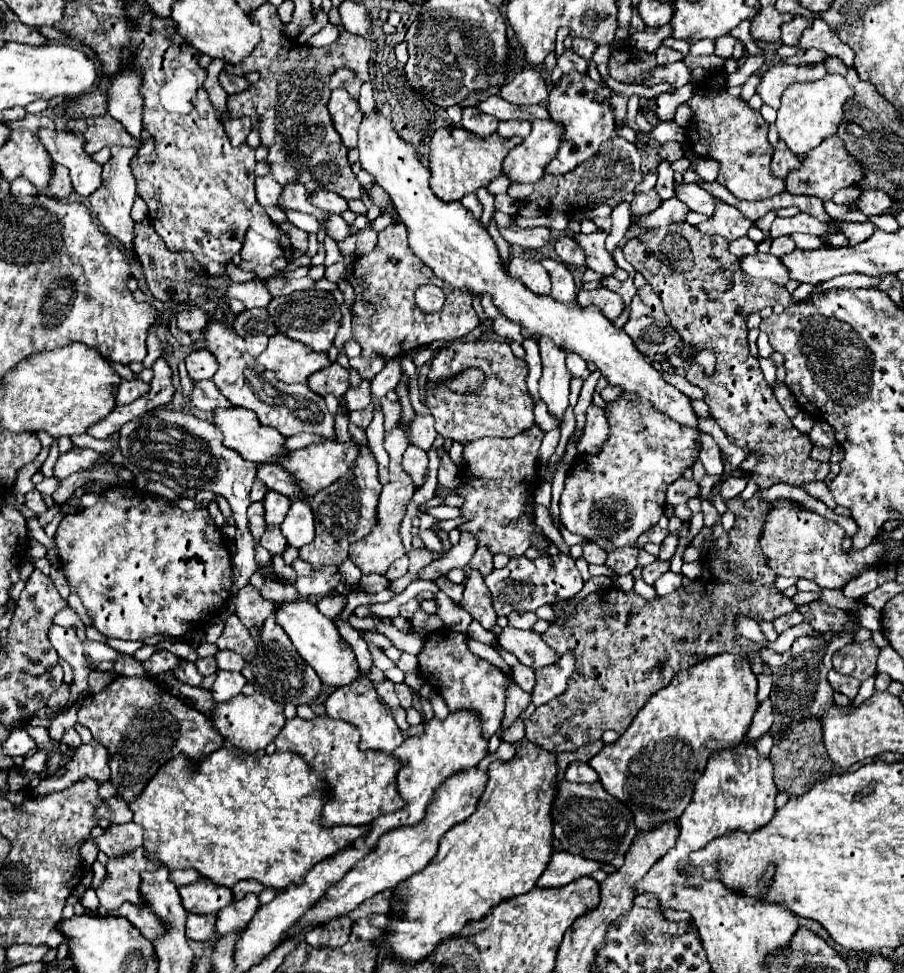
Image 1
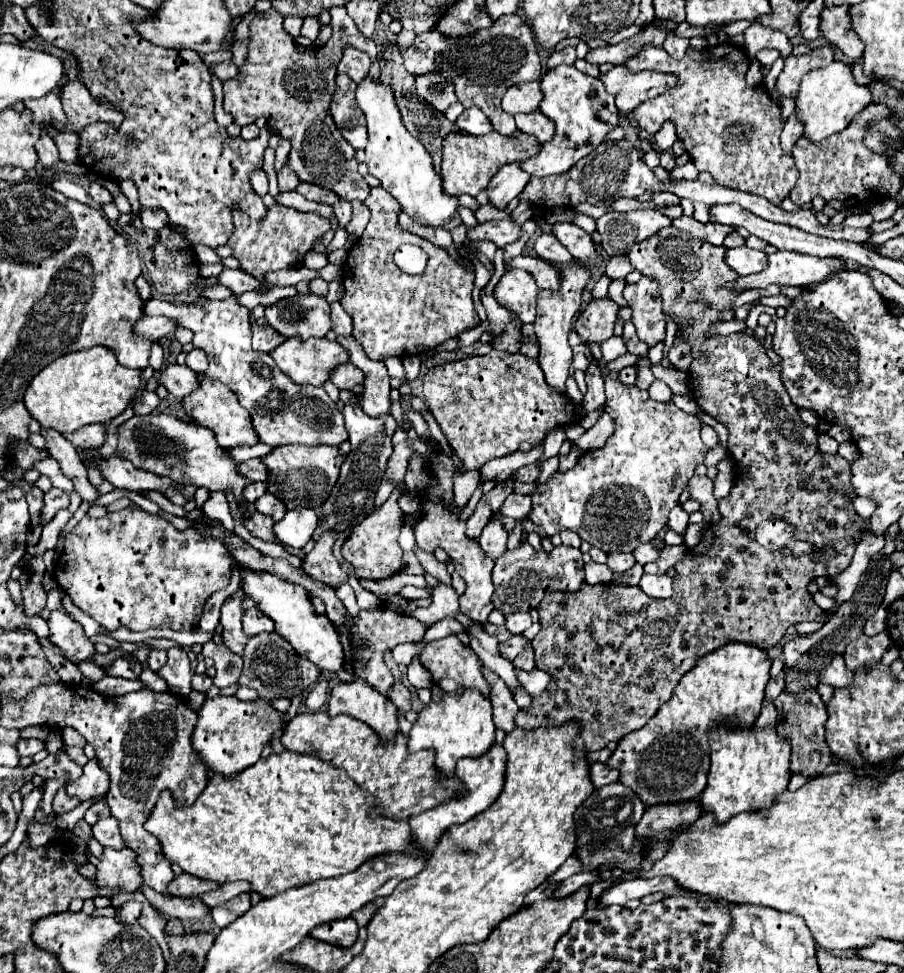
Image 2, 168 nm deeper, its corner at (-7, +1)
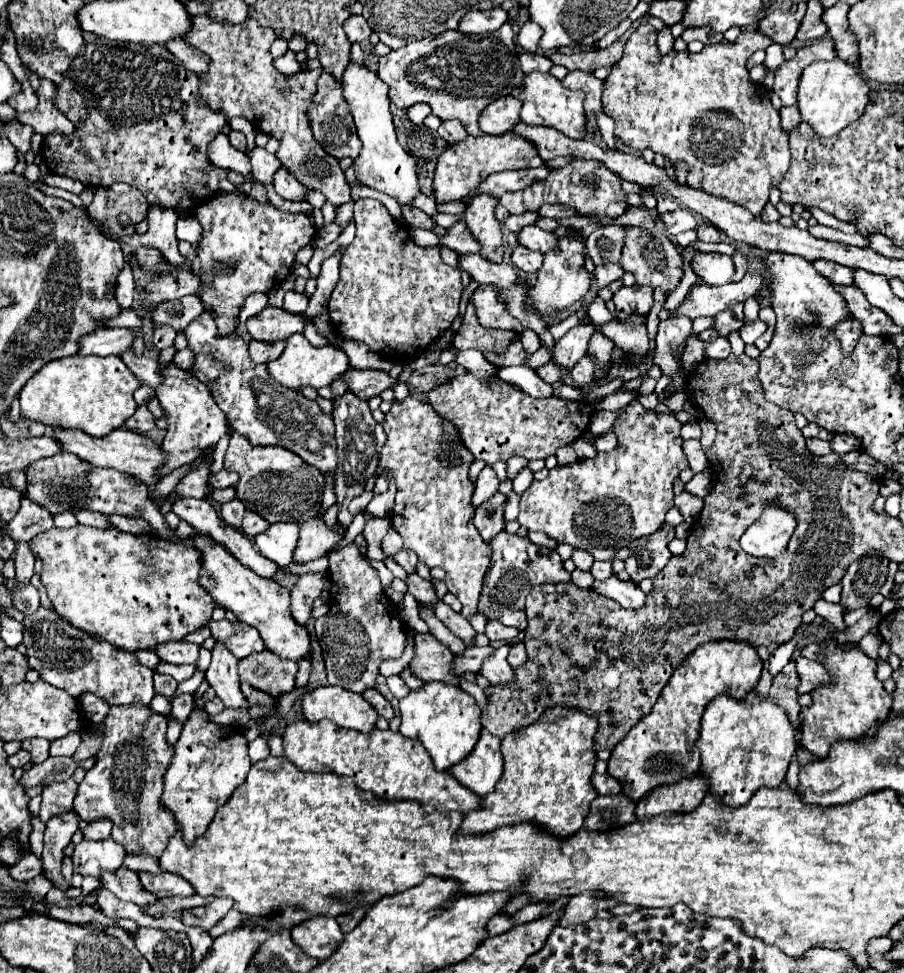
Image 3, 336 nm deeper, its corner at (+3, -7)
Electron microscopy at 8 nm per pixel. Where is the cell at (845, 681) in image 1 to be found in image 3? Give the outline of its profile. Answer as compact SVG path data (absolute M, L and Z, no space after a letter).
M798 656L796 658L796 672L800 676L800 686L798 686L798 692L800 694L812 692L814 688L820 688L820 686L830 684L830 674L816 660L808 660L804 656Z

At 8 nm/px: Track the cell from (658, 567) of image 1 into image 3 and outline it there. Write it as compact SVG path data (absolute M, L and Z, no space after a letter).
M664 524L652 536L638 538L630 544L630 558L626 560L626 572L630 574L632 582L642 582L644 578L654 578L666 562L672 558L668 550L668 542L674 538L674 528Z

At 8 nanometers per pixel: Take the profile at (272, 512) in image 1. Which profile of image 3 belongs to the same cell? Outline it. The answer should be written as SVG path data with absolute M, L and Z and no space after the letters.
M246 510L246 514L244 514L244 522L242 522L242 528L240 528L240 530L242 530L246 536L254 538L254 536L258 536L260 532L264 532L268 526L270 526L270 524L268 524L262 516L258 516L258 514Z

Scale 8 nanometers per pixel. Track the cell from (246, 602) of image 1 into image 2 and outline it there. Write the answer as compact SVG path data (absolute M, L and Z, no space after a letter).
M248 608L244 612L244 618L242 618L242 624L244 624L244 634L246 636L256 636L260 632L272 632L274 630L274 624L272 620L268 620L268 616L264 616L258 608Z

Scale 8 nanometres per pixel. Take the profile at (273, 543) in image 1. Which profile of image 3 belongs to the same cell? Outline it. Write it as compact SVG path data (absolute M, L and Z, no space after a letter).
M232 500L228 504L222 504L222 520L232 526L232 528L240 528L242 524L242 516L244 516L244 504L240 500Z

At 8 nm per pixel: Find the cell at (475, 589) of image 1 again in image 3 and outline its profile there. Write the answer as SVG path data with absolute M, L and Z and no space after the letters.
M394 400L382 426L388 440L380 452L378 472L392 472L398 486L392 526L404 538L404 546L418 554L420 562L446 570L446 586L462 602L460 614L470 618L476 614L484 574L490 566L490 546L478 536L472 522L474 506L470 498L474 486L468 480L468 468L474 458L458 440L456 428L444 422L426 402Z

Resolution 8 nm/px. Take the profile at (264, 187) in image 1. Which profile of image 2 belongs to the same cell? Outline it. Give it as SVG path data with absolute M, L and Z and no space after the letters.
M256 168L254 172L250 172L250 182L252 182L252 188L264 196L268 194L268 178L266 178L266 172L262 168Z

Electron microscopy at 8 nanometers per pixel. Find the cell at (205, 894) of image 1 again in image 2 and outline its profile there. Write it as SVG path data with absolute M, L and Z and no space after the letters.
M186 872L180 876L174 876L168 882L168 894L176 894L176 896L184 896L184 898L194 898L202 892L210 892L216 888L218 888L216 882L202 880L202 878L196 878L192 874L186 874Z

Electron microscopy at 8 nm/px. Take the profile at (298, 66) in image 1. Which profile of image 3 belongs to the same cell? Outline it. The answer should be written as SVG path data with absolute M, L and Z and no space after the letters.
M206 16L192 18L192 30L186 34L186 42L210 56L212 64L208 74L200 76L200 96L210 110L222 112L226 122L236 116L246 118L258 132L264 132L280 142L276 156L282 166L308 190L318 190L334 206L352 202L350 184L344 178L344 170L338 160L330 156L310 132L310 120L306 108L314 100L314 88L324 68L298 72L292 76L280 74L272 66L270 44L276 34L270 28L260 26L256 20L246 18L242 24L212 22Z

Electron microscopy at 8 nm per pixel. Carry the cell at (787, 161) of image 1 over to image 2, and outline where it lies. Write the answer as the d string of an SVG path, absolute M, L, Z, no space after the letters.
M796 110L790 114L790 118L786 120L786 126L784 126L784 132L782 132L782 148L784 150L792 150L796 140L804 134L804 122L798 118Z

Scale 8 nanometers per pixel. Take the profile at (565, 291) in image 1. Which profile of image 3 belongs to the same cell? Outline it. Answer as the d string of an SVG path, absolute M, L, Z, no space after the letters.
M480 254L460 256L458 260L462 270L466 270L472 276L472 280L476 280L478 284L494 284L498 288L510 288L520 282L520 276L510 264L504 264L504 262L494 264Z

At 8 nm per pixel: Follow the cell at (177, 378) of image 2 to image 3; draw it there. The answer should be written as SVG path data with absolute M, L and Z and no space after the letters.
M132 350L124 352L120 356L124 360L124 364L132 370L132 374L142 382L148 384L150 388L158 388L158 384L162 384L162 372L160 372L160 364L156 360L148 360L144 356L136 358L132 354Z

